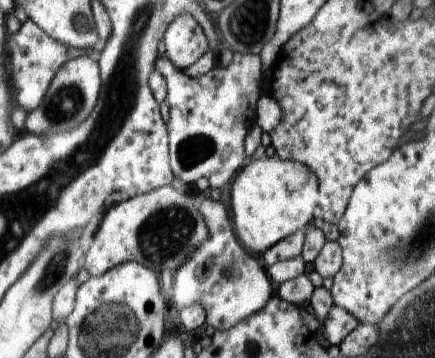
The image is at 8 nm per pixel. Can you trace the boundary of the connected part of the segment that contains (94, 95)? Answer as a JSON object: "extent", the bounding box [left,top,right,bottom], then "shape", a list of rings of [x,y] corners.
{"extent":[25,56,104,136],"shape":[[[81,56],[69,60],[57,74],[56,81],[45,96],[41,108],[27,116],[25,131],[35,136],[51,136],[79,128],[85,120],[89,120],[93,110],[97,108],[103,89],[104,79],[98,57]]]}

